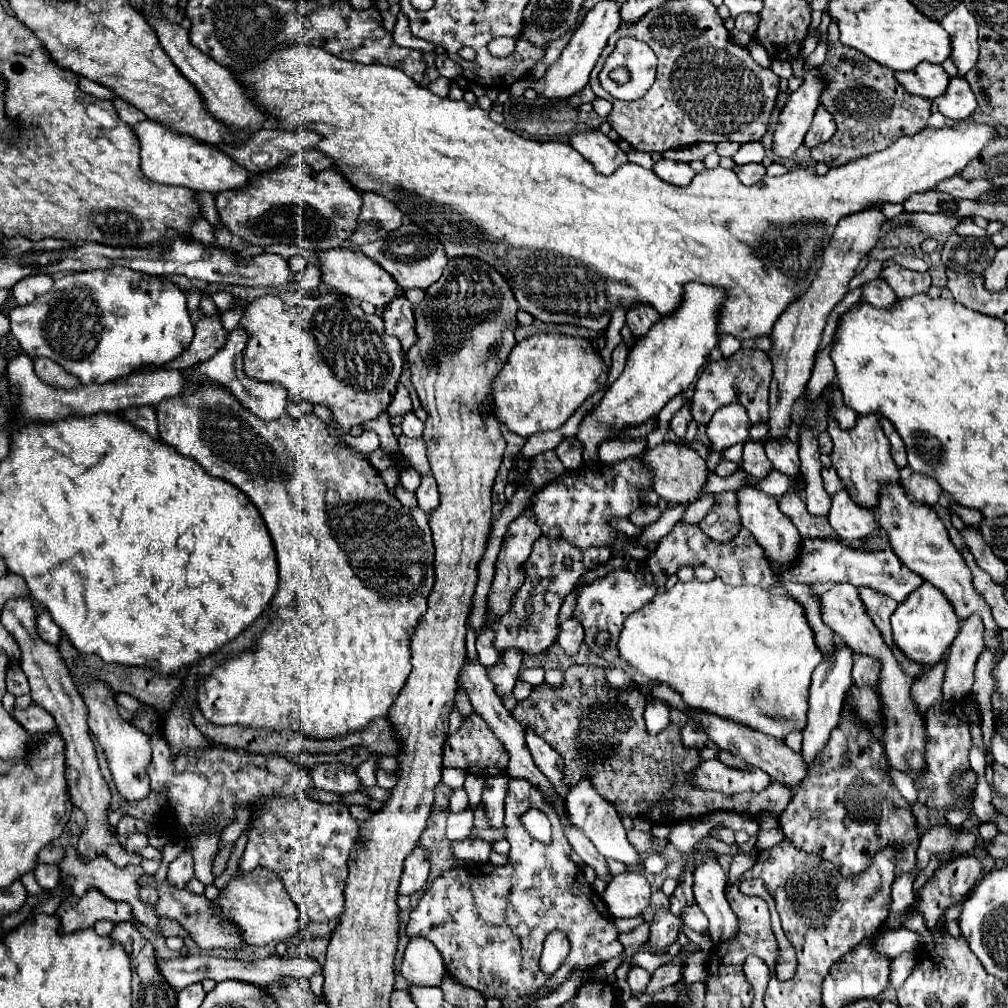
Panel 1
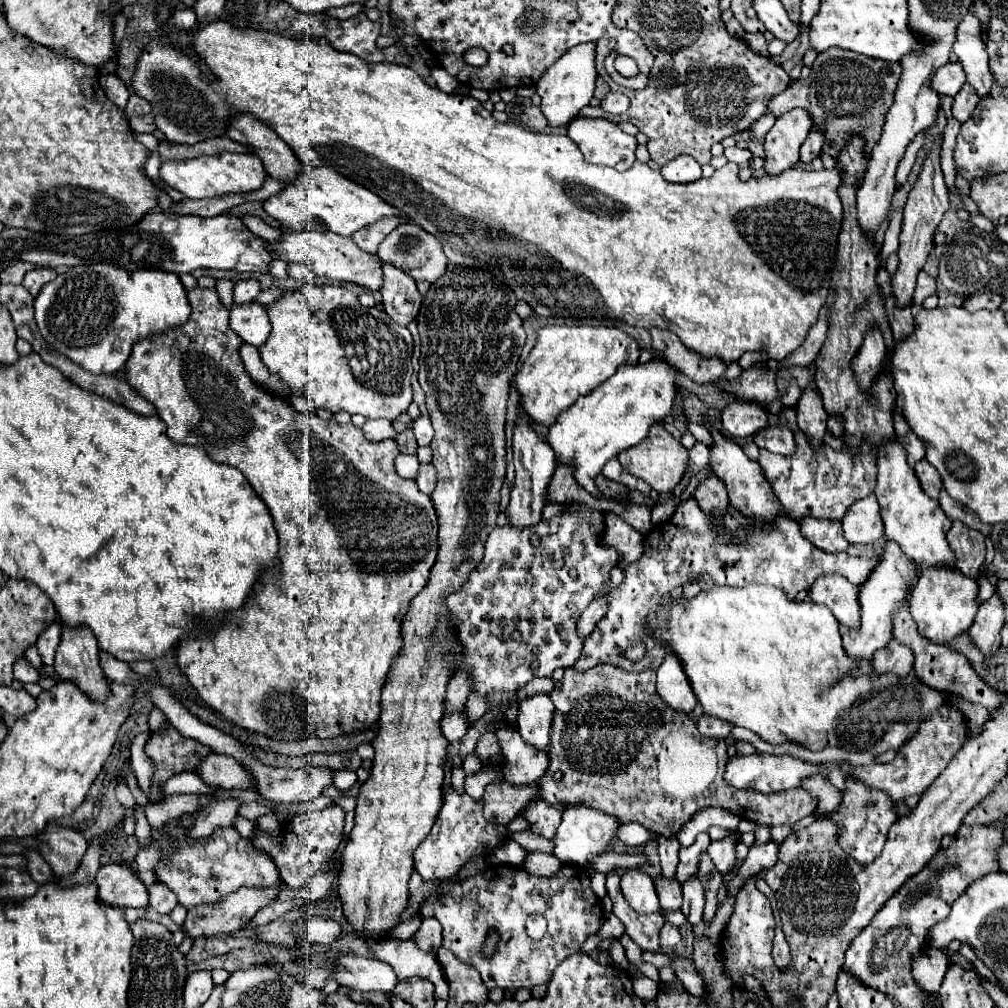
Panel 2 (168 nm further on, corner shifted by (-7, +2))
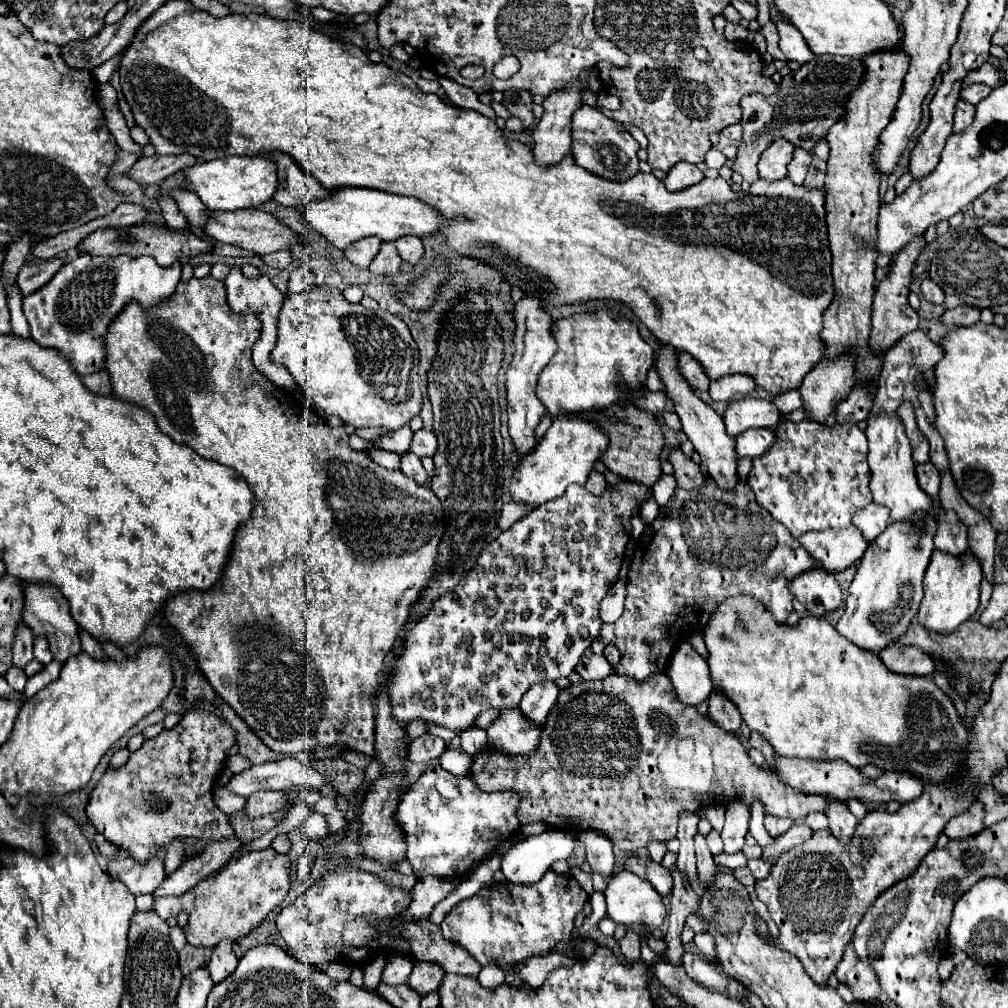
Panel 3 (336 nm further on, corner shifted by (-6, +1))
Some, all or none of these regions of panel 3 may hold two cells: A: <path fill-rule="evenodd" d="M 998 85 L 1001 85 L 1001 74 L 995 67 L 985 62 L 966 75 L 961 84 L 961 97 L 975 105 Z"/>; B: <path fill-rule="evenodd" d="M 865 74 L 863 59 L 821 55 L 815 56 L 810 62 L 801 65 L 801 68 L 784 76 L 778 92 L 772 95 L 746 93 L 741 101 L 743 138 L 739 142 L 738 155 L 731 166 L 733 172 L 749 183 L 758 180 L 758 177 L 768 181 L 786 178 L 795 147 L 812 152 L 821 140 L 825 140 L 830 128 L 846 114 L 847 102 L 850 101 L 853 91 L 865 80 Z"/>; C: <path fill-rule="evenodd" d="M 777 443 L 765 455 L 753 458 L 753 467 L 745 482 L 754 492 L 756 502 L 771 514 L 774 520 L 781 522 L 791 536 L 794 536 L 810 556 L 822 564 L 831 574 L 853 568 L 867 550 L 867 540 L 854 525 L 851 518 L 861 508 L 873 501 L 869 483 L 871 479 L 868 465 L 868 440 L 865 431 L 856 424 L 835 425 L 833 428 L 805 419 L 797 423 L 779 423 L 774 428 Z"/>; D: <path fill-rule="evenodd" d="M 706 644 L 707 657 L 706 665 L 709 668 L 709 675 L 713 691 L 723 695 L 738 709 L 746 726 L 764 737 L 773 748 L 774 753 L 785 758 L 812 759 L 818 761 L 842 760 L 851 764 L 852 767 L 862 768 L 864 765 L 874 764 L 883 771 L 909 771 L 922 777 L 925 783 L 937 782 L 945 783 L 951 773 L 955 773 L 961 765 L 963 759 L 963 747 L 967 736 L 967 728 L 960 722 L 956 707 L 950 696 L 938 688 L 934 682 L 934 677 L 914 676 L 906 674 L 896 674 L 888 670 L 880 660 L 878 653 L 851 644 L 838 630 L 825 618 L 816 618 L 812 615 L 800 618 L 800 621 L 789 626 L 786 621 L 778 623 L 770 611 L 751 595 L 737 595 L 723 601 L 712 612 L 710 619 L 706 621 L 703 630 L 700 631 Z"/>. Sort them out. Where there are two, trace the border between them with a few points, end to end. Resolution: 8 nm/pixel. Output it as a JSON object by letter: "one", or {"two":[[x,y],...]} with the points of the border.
{"A":{"two":[[992,88],[983,82],[971,82],[961,89]]},"B":{"two":[[795,146],[788,139],[778,136],[759,156],[756,165],[759,176]]},"C":{"two":[[851,526],[805,531],[796,538]]},"D":"one"}

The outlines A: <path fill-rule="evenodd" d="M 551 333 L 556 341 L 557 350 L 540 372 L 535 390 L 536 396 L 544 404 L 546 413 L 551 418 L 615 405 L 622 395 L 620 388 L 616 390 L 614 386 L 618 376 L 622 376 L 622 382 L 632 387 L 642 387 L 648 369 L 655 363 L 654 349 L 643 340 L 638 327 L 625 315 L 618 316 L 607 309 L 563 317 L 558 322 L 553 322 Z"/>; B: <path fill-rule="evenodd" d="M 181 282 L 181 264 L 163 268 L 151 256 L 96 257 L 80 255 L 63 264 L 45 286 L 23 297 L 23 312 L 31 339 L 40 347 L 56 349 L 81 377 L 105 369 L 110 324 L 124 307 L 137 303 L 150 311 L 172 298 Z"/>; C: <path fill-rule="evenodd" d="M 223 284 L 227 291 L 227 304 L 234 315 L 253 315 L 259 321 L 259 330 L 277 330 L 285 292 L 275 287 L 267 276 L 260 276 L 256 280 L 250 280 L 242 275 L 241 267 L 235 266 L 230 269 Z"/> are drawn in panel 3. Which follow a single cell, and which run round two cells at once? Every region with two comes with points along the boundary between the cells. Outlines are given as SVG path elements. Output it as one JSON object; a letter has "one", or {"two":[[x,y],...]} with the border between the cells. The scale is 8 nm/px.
{"A":"one","B":"one","C":"one"}

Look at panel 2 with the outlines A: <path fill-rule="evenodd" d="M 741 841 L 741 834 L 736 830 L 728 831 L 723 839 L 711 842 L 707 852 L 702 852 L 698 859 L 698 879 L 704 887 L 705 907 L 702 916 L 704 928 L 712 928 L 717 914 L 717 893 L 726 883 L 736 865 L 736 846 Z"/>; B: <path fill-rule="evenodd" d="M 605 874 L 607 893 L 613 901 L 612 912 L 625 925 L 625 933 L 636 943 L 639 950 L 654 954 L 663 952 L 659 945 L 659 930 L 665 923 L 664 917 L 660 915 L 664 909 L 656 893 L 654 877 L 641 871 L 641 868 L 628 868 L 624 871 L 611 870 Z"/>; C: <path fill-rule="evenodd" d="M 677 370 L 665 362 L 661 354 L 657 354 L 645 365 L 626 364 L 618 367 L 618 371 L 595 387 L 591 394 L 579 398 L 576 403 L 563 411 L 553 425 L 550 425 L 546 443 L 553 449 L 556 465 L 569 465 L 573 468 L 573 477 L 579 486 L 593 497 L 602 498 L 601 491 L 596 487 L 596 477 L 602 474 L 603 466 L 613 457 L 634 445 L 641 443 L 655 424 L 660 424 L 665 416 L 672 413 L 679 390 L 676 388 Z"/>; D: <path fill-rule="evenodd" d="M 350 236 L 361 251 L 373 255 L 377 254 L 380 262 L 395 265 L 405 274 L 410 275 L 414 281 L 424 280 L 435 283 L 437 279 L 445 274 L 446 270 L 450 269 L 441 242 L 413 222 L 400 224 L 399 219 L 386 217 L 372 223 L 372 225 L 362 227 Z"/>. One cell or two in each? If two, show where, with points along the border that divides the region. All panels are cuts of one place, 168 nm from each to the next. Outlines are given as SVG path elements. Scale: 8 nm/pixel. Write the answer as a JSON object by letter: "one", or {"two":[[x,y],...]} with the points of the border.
{"A":{"two":[[707,851],[715,868],[726,877]]},"B":{"two":[[621,871],[619,888],[626,903],[636,912],[659,914]]},"C":"one","D":{"two":[[400,224],[378,245],[377,253]]}}

